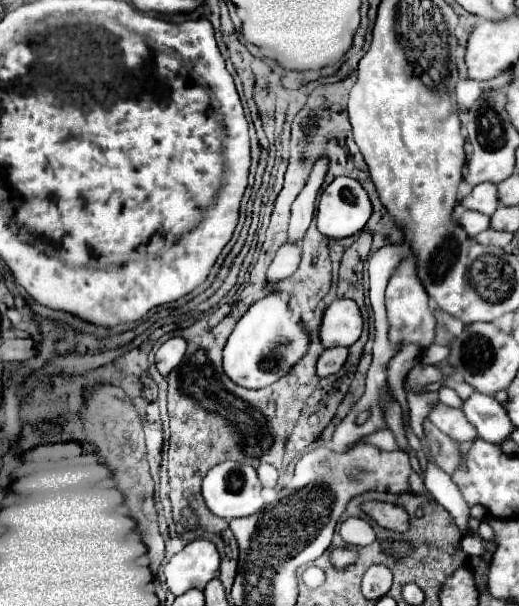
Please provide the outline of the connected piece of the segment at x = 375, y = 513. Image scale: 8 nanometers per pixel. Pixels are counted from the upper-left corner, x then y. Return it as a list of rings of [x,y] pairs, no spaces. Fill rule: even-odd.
[[[367,501],[361,505],[363,513],[371,517],[379,527],[389,529],[393,533],[405,533],[407,531],[407,511],[399,505],[381,503],[381,501]]]

